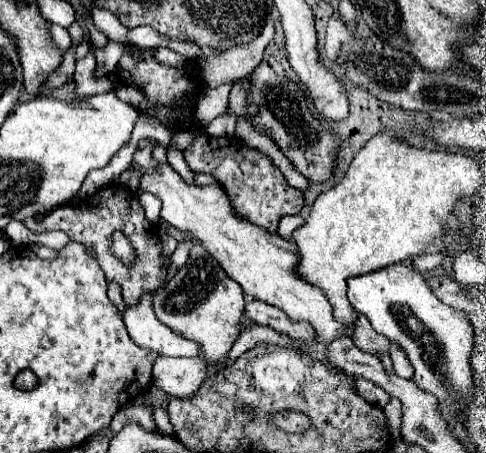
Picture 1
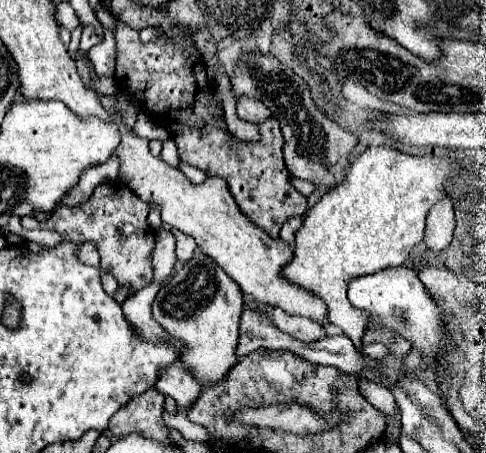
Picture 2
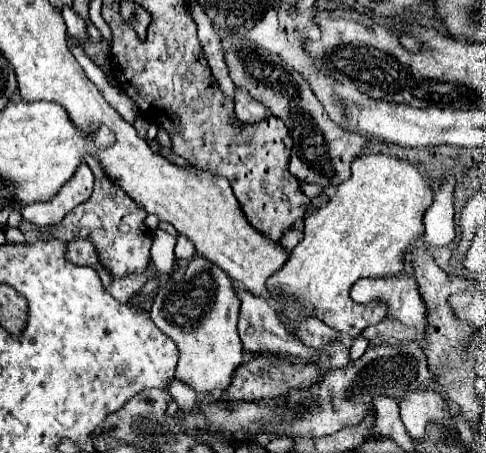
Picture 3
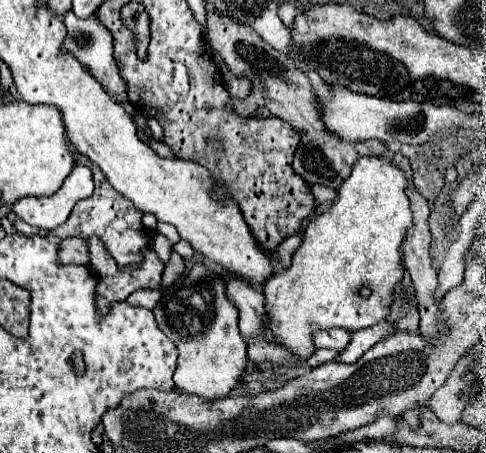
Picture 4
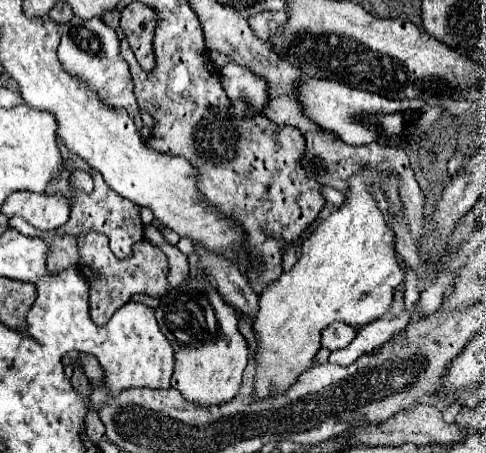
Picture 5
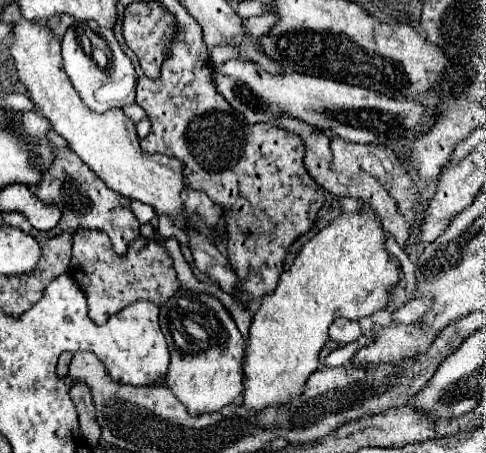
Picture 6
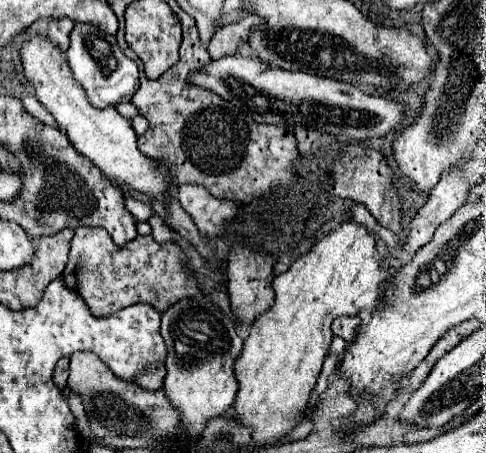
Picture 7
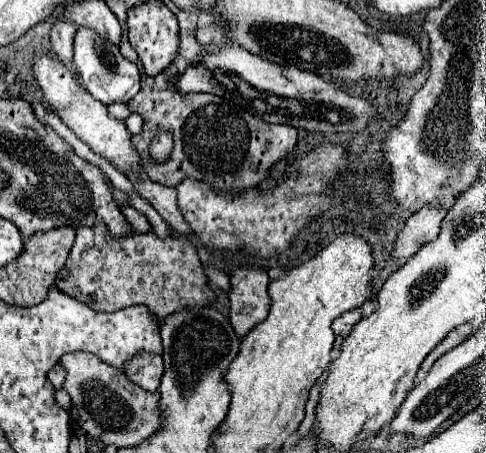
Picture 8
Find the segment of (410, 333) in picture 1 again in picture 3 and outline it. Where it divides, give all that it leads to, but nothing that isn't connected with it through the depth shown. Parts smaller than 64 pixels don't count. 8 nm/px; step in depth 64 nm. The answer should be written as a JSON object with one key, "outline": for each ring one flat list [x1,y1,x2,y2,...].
{"outline":[[362,278,352,288,352,300,358,304,368,304,372,300,384,300,388,306,388,316,418,330,418,336,426,330,426,306,418,292,414,278]]}

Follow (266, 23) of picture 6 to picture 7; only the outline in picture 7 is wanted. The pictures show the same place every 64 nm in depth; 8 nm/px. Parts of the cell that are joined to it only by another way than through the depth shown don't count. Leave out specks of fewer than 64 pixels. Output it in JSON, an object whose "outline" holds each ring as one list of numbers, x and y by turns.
{"outline":[[249,14,244,16,242,20,234,22,234,24,228,24,228,26,222,26,214,38,210,40,208,44,208,54,210,58,222,58,226,54,232,54,238,50,238,46,244,46,246,44,246,38,248,38,248,30,250,28,264,28,266,21,257,15]]}

